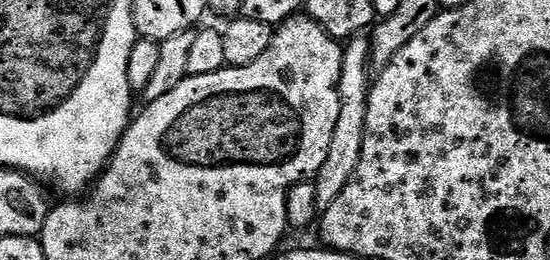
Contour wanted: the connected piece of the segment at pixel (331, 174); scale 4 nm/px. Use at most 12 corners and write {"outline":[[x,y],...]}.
{"outline":[[371,40],[343,46],[341,112],[315,175],[320,211],[353,180],[365,148]]}

